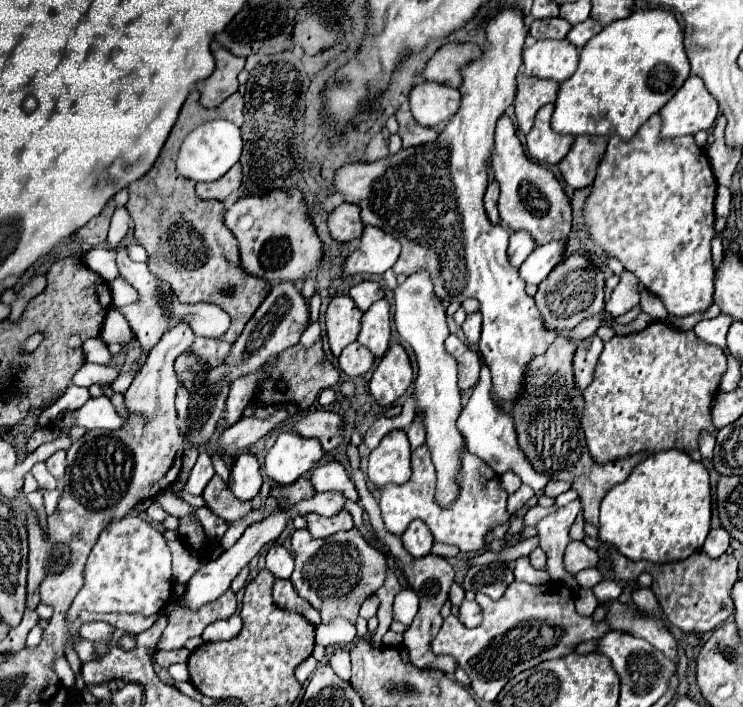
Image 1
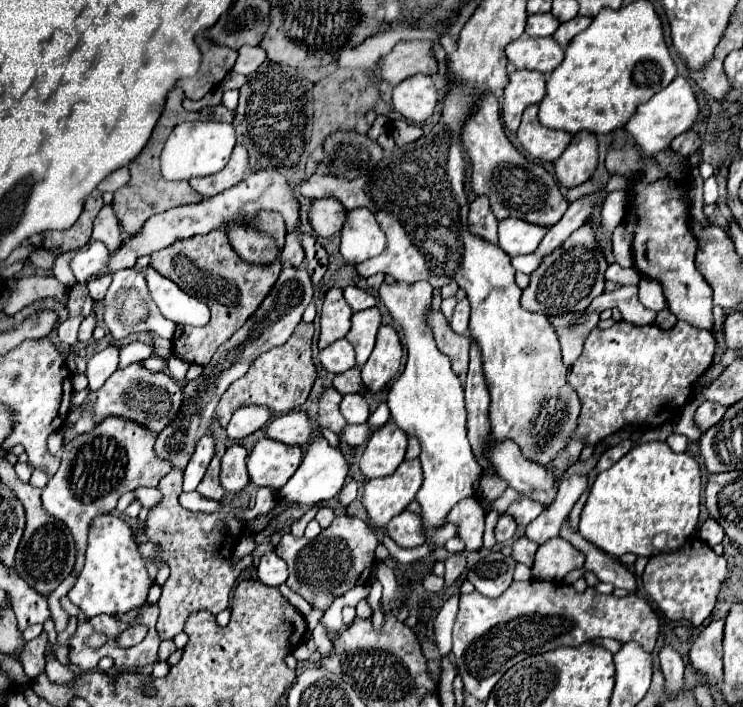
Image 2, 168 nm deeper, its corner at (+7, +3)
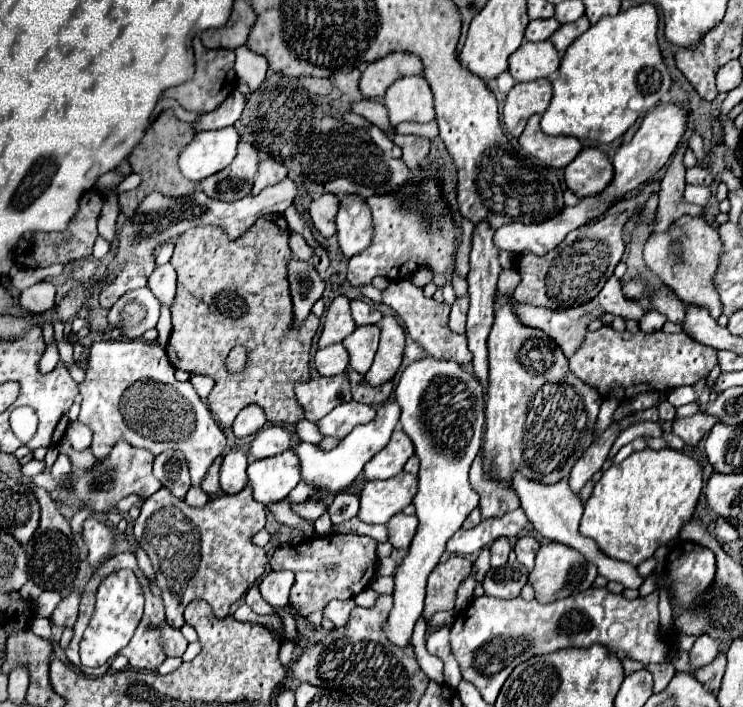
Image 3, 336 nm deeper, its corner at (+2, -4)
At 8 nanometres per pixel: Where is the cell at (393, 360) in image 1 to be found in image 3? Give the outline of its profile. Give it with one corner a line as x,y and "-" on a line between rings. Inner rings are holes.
383,316
379,322
381,328
381,342
375,354
375,362
365,374
369,386
381,386
393,380
395,372
401,366
403,348
405,348
405,330
393,316

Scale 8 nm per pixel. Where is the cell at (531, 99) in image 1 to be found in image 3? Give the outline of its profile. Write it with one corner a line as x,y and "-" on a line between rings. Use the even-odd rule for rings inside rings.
545,78
533,82
517,82
503,106
505,128
519,138
533,114
543,114
551,102
551,82

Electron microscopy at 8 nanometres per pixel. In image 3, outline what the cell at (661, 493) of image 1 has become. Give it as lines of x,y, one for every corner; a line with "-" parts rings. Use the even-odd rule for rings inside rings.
671,448
633,452
619,466
611,466
595,484
579,530
583,536
593,538
603,554
639,566
659,546
679,538
681,528
693,518
701,488
701,466
687,454

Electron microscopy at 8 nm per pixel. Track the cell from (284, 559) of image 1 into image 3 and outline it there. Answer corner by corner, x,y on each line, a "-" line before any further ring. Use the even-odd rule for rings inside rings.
271,570
261,582
259,582
259,590
261,596
275,608
287,606
289,602
289,590
293,586
293,572
289,570

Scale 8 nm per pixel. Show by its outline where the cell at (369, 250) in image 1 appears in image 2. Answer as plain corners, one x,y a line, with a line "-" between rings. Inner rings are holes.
352,209
340,233
340,253
348,263
362,263
384,251
386,237
378,227
374,213
368,209

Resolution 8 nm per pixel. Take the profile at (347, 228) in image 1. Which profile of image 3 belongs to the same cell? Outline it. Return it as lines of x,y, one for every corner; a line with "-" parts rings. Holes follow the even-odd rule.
323,194
311,202
311,208
309,208
311,222
323,238
337,234
337,226
335,226
337,208
339,208
339,198
335,194

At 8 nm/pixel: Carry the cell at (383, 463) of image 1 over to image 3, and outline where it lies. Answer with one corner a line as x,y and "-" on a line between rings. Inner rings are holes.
397,428
391,436
391,442
377,452
369,464
365,464
363,474
367,480
385,480
385,478
393,478
397,476
405,462
415,454
413,442
409,440
409,436
405,436
405,432
401,428

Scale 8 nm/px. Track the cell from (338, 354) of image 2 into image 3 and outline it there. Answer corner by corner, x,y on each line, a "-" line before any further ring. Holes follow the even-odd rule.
343,344
319,348
315,354
315,368
321,376
337,376
349,368
349,354

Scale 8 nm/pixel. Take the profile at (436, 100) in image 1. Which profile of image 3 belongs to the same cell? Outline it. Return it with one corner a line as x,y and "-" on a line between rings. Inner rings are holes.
407,76
397,80
385,94
385,106
393,126
399,122
431,122
435,120
433,92
423,76

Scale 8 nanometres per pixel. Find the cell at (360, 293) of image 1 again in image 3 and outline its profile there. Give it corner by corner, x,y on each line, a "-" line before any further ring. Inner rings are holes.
351,300
351,312
353,312
353,320
357,326
363,324
377,324
383,316
379,310
371,308
367,302
363,300

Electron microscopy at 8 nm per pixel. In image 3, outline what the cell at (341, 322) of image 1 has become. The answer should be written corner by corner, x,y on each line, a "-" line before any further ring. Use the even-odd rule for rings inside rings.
337,296
325,314
325,324
323,324
323,332
319,338
319,348
343,342
353,330
355,330
355,322
351,318
349,298

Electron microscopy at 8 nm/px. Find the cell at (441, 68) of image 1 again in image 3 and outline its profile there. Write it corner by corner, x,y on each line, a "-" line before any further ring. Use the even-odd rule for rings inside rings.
393,52
367,66
359,88
367,98
381,98
395,80
405,76
423,76
423,64
413,54

